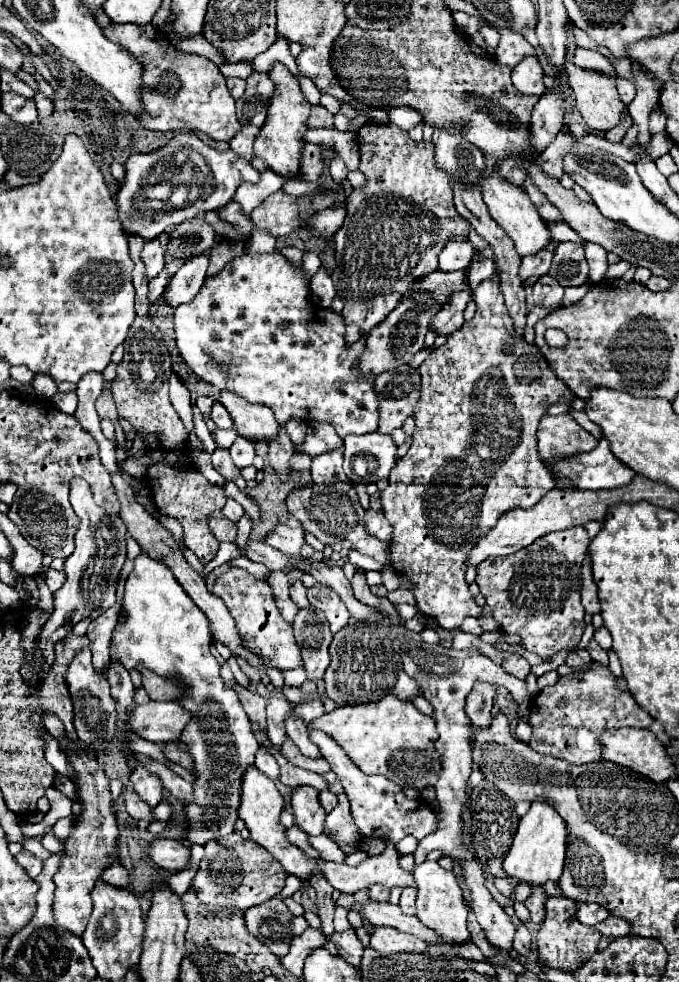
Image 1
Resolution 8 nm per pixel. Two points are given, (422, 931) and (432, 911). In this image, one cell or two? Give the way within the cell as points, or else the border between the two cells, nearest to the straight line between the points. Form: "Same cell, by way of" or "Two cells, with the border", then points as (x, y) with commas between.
Two cells, with the border (416, 914), (416, 917), (426, 927), (434, 929), (448, 943), (463, 943), (470, 938)

